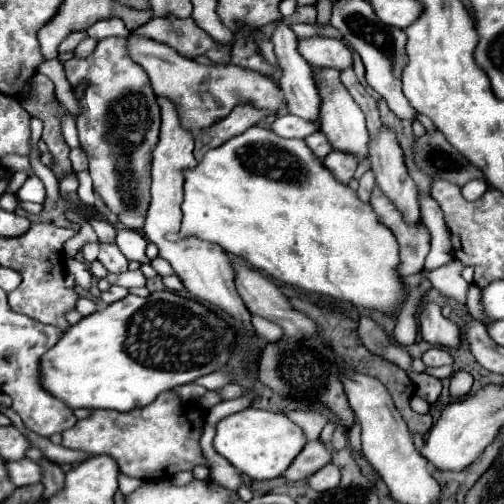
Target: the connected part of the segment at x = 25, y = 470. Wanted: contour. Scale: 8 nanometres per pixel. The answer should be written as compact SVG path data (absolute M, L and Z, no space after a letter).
M22 458L18 462L6 462L6 470L14 486L28 486L40 482L40 466L28 458Z

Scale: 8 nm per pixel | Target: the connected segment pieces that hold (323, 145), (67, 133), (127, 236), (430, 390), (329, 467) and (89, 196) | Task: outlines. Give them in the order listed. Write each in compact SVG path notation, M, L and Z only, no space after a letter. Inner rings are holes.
M316 132L316 134L308 136L308 138L306 138L306 144L310 146L310 150L314 150L314 154L316 154L320 160L322 160L328 152L332 152L332 146L330 146L328 138L326 138L322 132Z
M68 114L64 120L62 120L62 134L64 134L64 140L70 148L78 148L78 132L76 132L76 122L72 120L72 116Z
M122 228L118 230L116 236L116 246L120 248L120 252L128 258L128 260L138 260L138 262L150 262L146 258L146 240L140 232Z
M408 372L412 382L416 384L416 394L424 400L428 400L430 404L436 402L436 398L440 396L442 392L442 382L440 378L436 376L428 376L428 374L414 374L414 372Z
M332 462L326 464L324 468L320 468L314 476L308 478L310 488L314 488L314 490L318 490L318 492L332 490L332 488L338 486L338 482L340 482L340 470L338 470L338 466L334 466Z
M80 172L78 180L80 180L78 196L82 198L82 202L94 206L94 190L92 190L92 178L90 178L90 174L88 172Z

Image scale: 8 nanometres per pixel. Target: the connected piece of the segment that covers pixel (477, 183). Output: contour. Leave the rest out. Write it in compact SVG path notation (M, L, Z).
M476 178L476 180L466 182L466 186L462 186L462 196L466 200L478 200L486 190L488 190L488 184L484 180Z

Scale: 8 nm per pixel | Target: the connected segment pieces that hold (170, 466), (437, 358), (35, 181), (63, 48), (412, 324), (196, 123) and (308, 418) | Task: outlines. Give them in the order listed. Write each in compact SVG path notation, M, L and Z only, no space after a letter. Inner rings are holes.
M162 392L150 406L128 412L94 410L90 418L78 420L70 430L62 432L62 446L112 456L122 472L140 480L164 480L196 464L206 464L198 438L202 434L202 412L184 406L174 392ZM96 450L96 452L94 452Z
M430 348L428 352L424 352L422 362L426 366L444 366L444 364L454 364L454 358L448 350L444 348Z
M28 176L28 180L22 184L22 188L16 192L20 200L43 204L46 199L46 191L42 180L38 176Z
M86 30L72 32L72 34L70 34L62 44L60 44L60 48L58 48L58 50L60 50L60 54L64 54L64 52L72 52L72 50L74 50L74 48L76 48L76 46L86 38L86 36L88 36L88 32L86 32Z
M422 282L418 288L414 288L410 292L408 300L404 302L402 312L400 312L396 326L394 326L394 334L392 334L396 344L400 344L400 346L414 344L414 338L418 334L418 308L420 308L428 290L430 290L430 284Z
M128 38L128 50L134 62L138 62L150 76L152 90L158 98L166 98L174 102L180 124L188 132L204 130L212 126L214 122L220 122L226 118L226 114L232 112L234 106L240 102L250 102L258 110L268 110L272 114L280 114L288 110L288 102L284 98L284 92L280 84L262 72L242 68L236 64L198 64L190 58L180 56L176 50L172 50L166 44L160 44L156 40L148 38Z
M290 412L288 418L302 428L306 442L316 440L320 436L320 430L326 426L326 418L318 412Z

